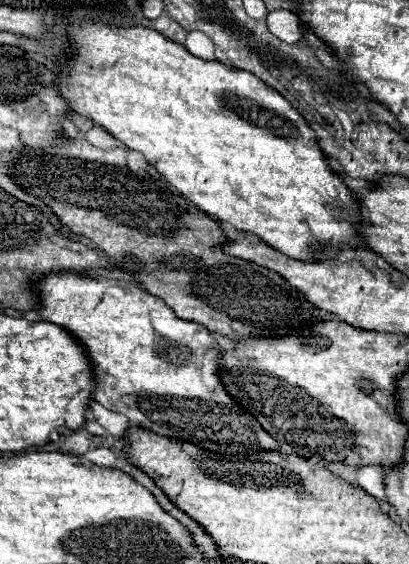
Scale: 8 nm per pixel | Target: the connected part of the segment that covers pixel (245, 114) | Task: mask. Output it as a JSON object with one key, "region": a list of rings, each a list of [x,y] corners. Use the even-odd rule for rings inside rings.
{"region":[[[69,20],[67,22],[67,38],[69,38],[69,62],[55,72],[57,74],[57,88],[61,98],[67,102],[67,106],[77,112],[79,116],[95,122],[105,132],[109,132],[115,140],[119,140],[125,148],[137,150],[145,156],[145,160],[169,182],[173,184],[189,202],[193,202],[199,210],[205,214],[217,218],[219,222],[229,222],[241,232],[253,232],[259,236],[267,246],[287,254],[289,258],[313,258],[313,250],[309,246],[317,246],[317,242],[341,242],[341,244],[361,244],[359,234],[355,230],[359,222],[359,206],[353,198],[353,192],[341,182],[341,178],[329,170],[325,164],[325,154],[321,154],[317,142],[313,140],[313,130],[309,130],[309,124],[281,98],[281,94],[269,90],[257,76],[229,68],[217,60],[203,60],[199,56],[193,56],[187,52],[185,46],[165,38],[163,34],[143,28],[143,26],[111,26],[101,20]]]}

